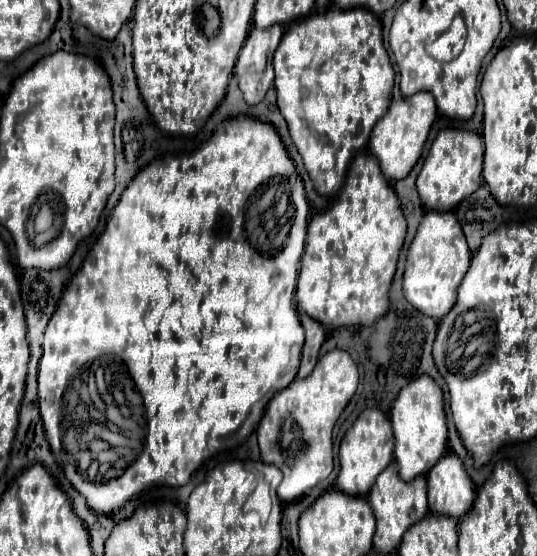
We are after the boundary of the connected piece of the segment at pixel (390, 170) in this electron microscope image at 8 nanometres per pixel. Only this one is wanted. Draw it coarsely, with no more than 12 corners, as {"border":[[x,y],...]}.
{"border":[[430,92],[392,102],[368,146],[390,182],[416,166],[434,120]]}

